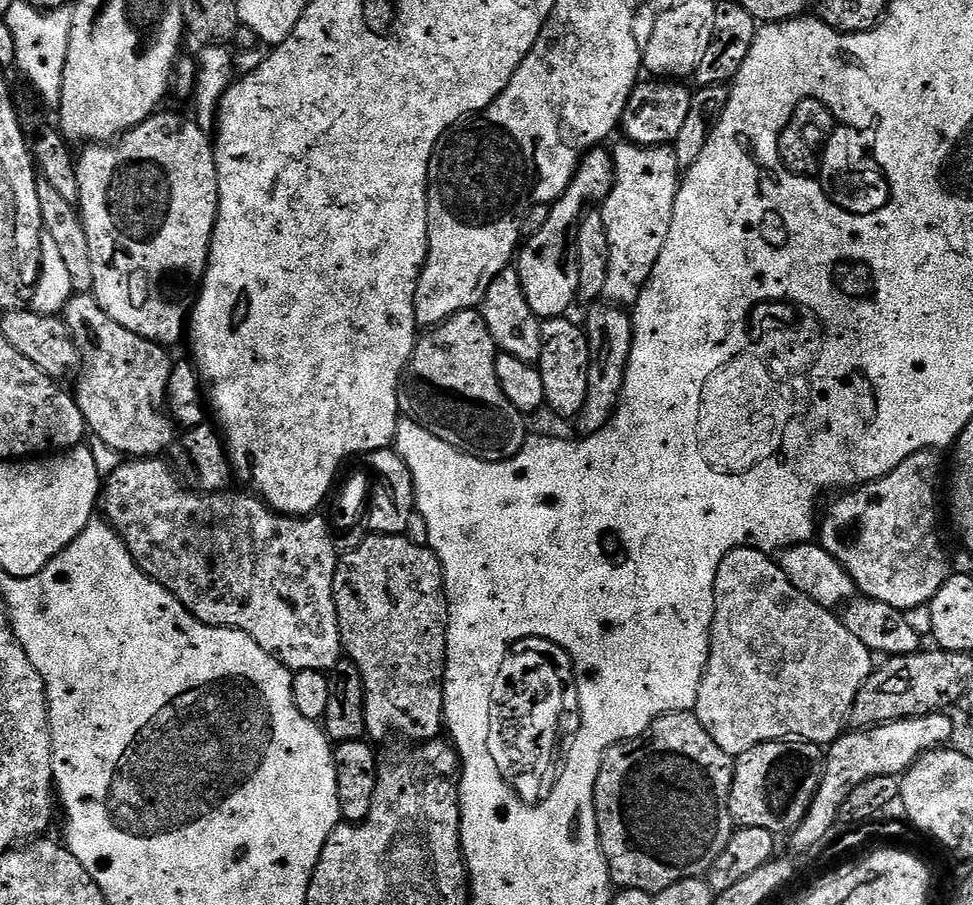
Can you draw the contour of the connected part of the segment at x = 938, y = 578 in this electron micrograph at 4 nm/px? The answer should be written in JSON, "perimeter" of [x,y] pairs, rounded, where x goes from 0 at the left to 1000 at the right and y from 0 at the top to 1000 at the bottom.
{"perimeter":[[[962,497],[935,502],[935,506],[931,506],[931,510],[927,510],[927,515],[919,515],[919,519],[915,519],[915,524],[911,524],[893,535],[885,535],[883,539],[877,539],[860,547],[863,549],[852,559],[851,567],[848,570],[846,567],[841,579],[841,599],[864,623],[869,630],[869,634],[874,634],[874,639],[880,645],[881,651],[891,662],[911,665],[911,670],[919,670],[927,677],[931,677],[939,671],[957,669],[960,656],[964,656],[964,652],[968,652],[968,648],[980,632],[977,621],[974,620],[974,610],[970,607],[969,599],[966,598],[966,566],[962,562],[962,538],[966,535],[966,504],[967,501]]]}

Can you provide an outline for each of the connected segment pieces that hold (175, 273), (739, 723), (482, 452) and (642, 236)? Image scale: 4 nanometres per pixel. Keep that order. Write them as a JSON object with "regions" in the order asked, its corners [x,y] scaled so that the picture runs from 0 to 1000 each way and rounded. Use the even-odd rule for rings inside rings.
{"regions":[[[[161,123],[150,130],[142,139],[138,139],[126,150],[106,159],[90,159],[78,177],[78,196],[82,211],[80,233],[86,244],[88,267],[92,267],[92,295],[97,298],[97,316],[94,326],[98,327],[101,338],[121,356],[121,360],[129,360],[129,365],[138,365],[155,380],[178,382],[184,376],[188,377],[195,352],[195,346],[200,337],[201,328],[210,313],[210,304],[214,297],[214,282],[218,271],[218,255],[222,249],[224,232],[224,188],[222,187],[222,169],[219,156],[209,146],[207,138],[200,131],[192,133],[181,124]]],[[[756,606],[746,617],[742,617],[742,625],[738,625],[738,639],[734,643],[734,661],[736,664],[734,665],[734,687],[730,701],[730,723],[728,724],[728,735],[721,745],[721,754],[717,758],[717,771],[713,783],[713,790],[717,793],[717,798],[721,798],[721,802],[726,802],[726,811],[730,811],[730,815],[734,815],[734,820],[738,820],[738,824],[742,824],[742,829],[746,829],[746,833],[753,838],[767,833],[767,829],[771,829],[775,824],[795,820],[797,818],[831,818],[834,822],[844,824],[856,822],[865,812],[873,799],[876,781],[882,771],[882,762],[886,762],[890,749],[898,741],[898,733],[896,734],[896,729],[898,729],[897,720],[890,714],[886,714],[886,709],[882,709],[882,705],[878,705],[878,701],[874,701],[874,696],[869,696],[866,684],[858,675],[841,670],[841,665],[828,661],[828,656],[824,656],[824,652],[820,652],[816,648],[816,643],[812,643],[812,639],[808,639],[808,634],[802,629],[801,622],[790,611],[780,610],[778,606]]],[[[491,343],[483,345],[468,345],[468,347],[456,355],[449,358],[447,362],[437,366],[435,370],[428,377],[428,386],[423,388],[423,394],[419,397],[419,404],[415,409],[415,418],[411,421],[411,453],[418,463],[430,466],[442,480],[446,480],[450,484],[454,484],[454,488],[462,488],[462,493],[467,493],[472,499],[478,499],[481,504],[486,504],[492,508],[499,510],[516,510],[528,506],[538,496],[545,485],[543,478],[543,469],[540,456],[534,455],[528,449],[528,444],[524,444],[524,440],[520,440],[520,435],[516,431],[516,427],[512,422],[512,409],[510,408],[510,394],[512,386],[508,373],[504,373],[504,365],[499,365],[499,356],[495,351],[495,347]]],[[[642,155],[636,158],[629,166],[632,199],[617,230],[625,272],[619,329],[634,339],[650,340],[659,327],[683,271],[701,190],[695,167],[690,160],[660,162]]]]}

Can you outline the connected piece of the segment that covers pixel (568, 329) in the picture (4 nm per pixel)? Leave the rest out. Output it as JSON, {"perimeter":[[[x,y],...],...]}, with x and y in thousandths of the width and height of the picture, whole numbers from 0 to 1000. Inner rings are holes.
{"perimeter":[[[572,351],[556,357],[557,391],[553,406],[557,413],[557,427],[561,427],[559,441],[562,454],[571,460],[591,462],[602,444],[602,418],[606,409],[604,368],[585,351]]]}

